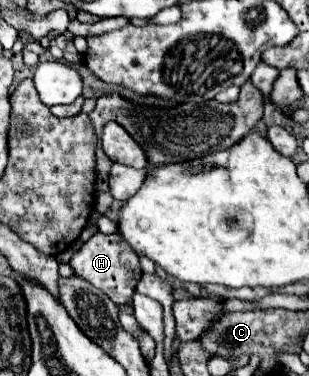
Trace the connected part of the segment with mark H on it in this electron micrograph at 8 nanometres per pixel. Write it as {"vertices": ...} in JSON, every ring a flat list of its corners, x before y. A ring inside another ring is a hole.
{"vertices":[[96,232,88,242,84,242,80,246,80,250,74,252,74,256,70,258,70,266,76,274,80,274,80,278,86,278,92,286,100,288,118,306,124,306,124,304,132,302,134,288,136,288,136,284,142,276,138,256,132,254,132,250,128,250,128,246,124,246,124,242,120,242,118,234]]}

